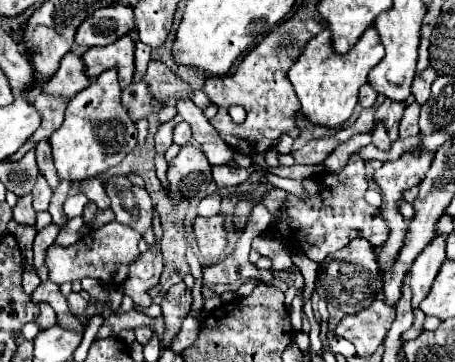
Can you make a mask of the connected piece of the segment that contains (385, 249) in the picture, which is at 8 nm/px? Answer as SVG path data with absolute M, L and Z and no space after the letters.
M403 153L397 161L387 161L383 163L381 169L375 171L375 177L373 181L381 187L381 195L383 195L383 207L381 207L381 213L383 213L383 219L385 223L391 227L391 235L387 239L387 243L383 247L377 247L375 253L377 253L377 261L379 261L379 267L381 269L387 269L393 265L395 261L395 253L399 253L401 245L403 245L403 239L405 239L405 233L407 233L407 225L409 221L401 217L399 213L399 201L403 199L403 191L409 189L409 187L415 187L419 185L419 181L425 177L429 165L433 161L433 153Z

